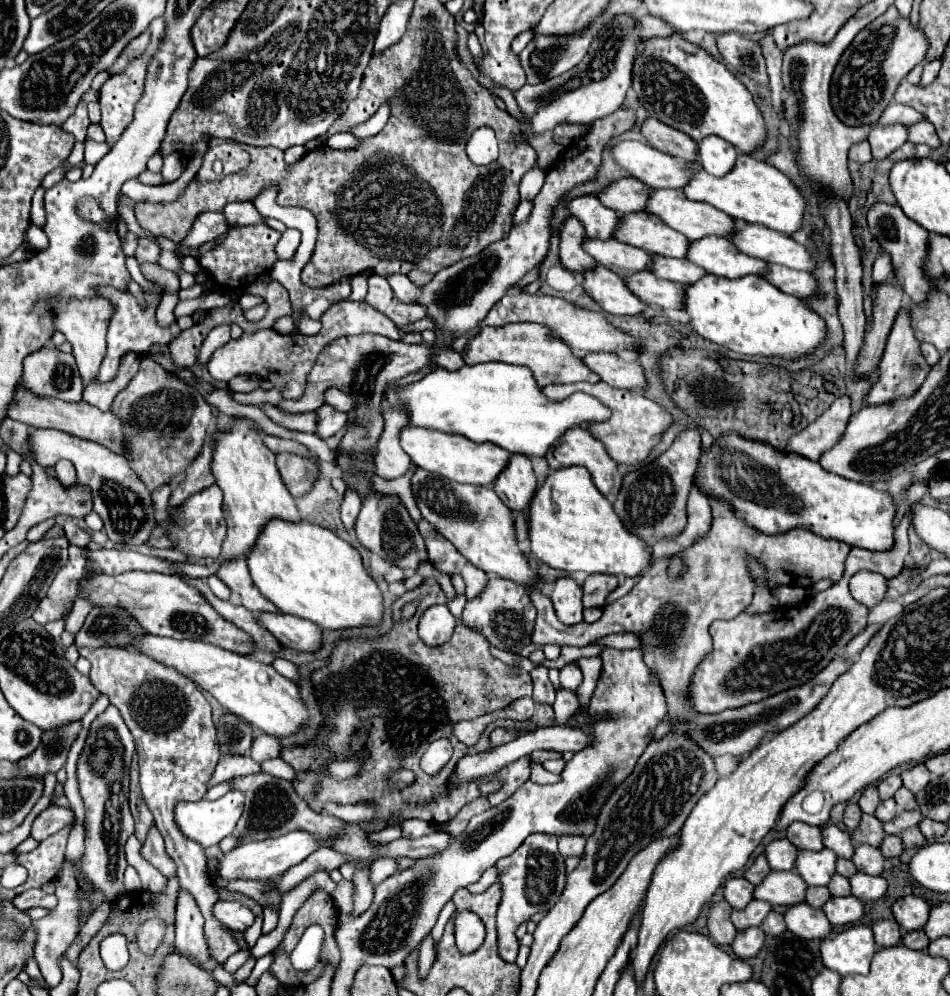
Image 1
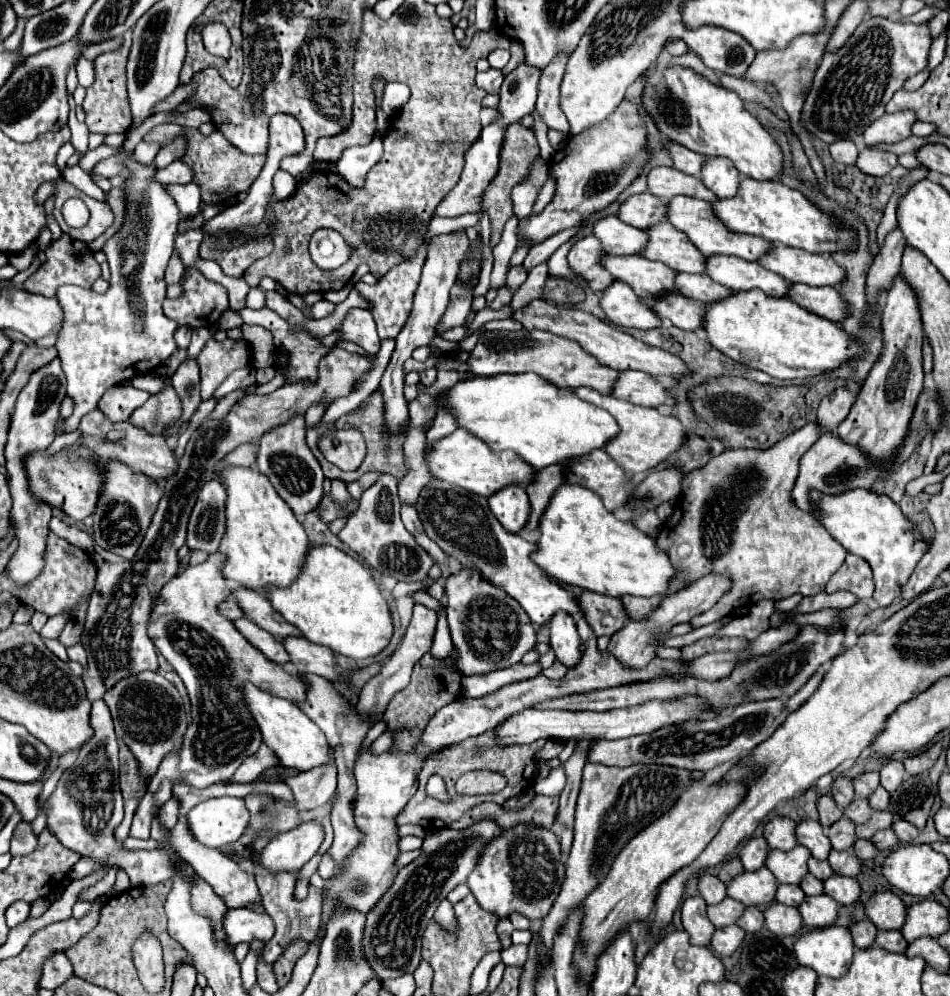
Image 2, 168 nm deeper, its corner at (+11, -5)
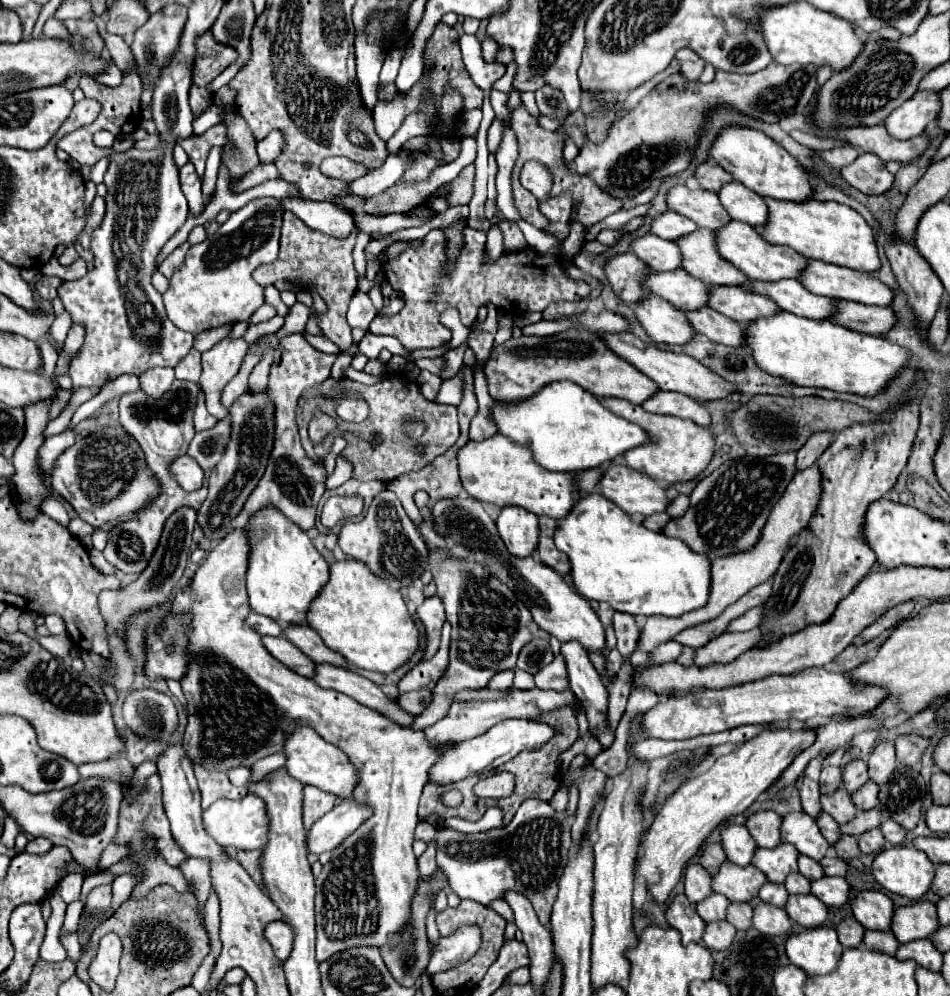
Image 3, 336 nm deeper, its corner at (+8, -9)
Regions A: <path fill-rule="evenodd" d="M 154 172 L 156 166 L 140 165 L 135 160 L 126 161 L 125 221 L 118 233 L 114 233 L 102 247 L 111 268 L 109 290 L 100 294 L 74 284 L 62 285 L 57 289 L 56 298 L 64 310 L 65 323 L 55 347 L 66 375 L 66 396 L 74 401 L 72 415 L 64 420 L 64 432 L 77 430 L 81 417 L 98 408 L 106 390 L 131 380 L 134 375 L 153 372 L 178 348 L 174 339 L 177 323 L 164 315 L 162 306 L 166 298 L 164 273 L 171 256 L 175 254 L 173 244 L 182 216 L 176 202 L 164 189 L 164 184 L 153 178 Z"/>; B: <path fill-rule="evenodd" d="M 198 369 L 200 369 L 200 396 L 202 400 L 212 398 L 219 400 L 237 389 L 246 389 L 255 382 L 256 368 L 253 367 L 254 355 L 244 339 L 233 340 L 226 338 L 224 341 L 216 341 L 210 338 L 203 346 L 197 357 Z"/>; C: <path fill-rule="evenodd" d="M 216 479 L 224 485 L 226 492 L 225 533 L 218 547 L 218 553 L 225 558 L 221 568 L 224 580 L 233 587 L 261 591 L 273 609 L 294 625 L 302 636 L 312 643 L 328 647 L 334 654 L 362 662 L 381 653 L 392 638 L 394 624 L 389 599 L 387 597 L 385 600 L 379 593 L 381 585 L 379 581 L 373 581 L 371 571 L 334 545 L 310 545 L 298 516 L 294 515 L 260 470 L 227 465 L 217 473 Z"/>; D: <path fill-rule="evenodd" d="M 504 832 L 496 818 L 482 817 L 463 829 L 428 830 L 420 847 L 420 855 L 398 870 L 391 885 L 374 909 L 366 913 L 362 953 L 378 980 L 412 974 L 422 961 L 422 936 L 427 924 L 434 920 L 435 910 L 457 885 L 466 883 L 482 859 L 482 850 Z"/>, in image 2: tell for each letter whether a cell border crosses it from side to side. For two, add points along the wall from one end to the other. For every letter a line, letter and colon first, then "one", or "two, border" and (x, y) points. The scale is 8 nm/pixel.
A: one
B: two, border (252, 367), (249, 366), (235, 370), (212, 393), (212, 397)
C: two, border (311, 545), (304, 553), (299, 572), (290, 583), (283, 587), (268, 585), (260, 590)
D: one

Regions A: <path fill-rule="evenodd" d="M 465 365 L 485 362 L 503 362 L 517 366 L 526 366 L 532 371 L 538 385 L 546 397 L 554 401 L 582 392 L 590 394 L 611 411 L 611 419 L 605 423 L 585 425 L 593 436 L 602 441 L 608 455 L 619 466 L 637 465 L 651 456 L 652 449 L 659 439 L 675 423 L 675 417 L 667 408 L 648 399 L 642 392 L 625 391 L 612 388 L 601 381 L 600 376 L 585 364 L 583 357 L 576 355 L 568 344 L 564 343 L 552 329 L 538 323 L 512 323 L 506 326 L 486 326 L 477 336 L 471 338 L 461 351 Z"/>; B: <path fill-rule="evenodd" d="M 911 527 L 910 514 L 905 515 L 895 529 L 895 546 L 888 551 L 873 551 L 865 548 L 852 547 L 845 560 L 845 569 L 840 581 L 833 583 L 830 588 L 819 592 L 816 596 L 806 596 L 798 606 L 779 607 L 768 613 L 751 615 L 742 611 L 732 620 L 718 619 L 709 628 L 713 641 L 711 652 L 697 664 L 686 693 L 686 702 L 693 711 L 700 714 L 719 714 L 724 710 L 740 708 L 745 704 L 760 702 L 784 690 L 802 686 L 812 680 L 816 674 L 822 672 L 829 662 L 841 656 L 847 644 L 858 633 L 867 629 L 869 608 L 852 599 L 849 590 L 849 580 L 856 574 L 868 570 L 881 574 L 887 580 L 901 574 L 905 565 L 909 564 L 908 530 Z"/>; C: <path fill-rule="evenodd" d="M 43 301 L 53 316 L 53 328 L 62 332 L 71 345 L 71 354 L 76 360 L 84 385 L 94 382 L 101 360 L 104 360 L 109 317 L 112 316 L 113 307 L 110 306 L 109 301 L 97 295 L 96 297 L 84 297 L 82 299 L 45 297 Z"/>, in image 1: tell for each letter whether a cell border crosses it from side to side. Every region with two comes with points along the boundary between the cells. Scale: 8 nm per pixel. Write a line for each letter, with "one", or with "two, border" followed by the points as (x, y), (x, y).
A: two, border (600, 381), (595, 383), (588, 381), (554, 383), (541, 388)
B: one
C: one

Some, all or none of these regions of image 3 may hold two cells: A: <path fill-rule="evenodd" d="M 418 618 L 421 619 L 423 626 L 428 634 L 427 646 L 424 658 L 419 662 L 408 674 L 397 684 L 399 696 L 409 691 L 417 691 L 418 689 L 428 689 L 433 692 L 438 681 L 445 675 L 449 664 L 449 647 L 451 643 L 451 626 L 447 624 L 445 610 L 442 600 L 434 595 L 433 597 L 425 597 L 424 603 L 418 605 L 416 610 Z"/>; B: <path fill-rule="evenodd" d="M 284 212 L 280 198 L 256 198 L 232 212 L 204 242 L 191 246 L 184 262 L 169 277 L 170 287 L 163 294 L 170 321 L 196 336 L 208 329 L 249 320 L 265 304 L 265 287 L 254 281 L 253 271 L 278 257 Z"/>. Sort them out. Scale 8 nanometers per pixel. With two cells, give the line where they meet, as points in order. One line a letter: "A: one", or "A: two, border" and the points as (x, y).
A: two, border (446, 623), (440, 629), (440, 640), (437, 650), (432, 656), (423, 660)
B: one

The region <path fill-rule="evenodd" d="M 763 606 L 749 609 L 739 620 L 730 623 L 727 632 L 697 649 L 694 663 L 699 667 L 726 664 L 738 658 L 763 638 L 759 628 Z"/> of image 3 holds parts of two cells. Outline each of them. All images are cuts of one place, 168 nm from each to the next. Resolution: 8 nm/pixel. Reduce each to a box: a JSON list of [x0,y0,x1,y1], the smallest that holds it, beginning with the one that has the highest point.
[[727,606,763,632],[694,626,762,667]]

